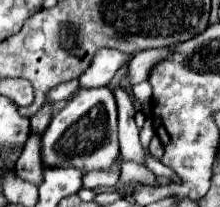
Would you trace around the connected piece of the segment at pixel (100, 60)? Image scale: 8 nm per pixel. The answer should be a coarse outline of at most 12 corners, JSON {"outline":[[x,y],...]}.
{"outline":[[103,49],[79,77],[79,87],[53,104],[59,112],[79,89],[105,87],[115,71],[133,55]]}

